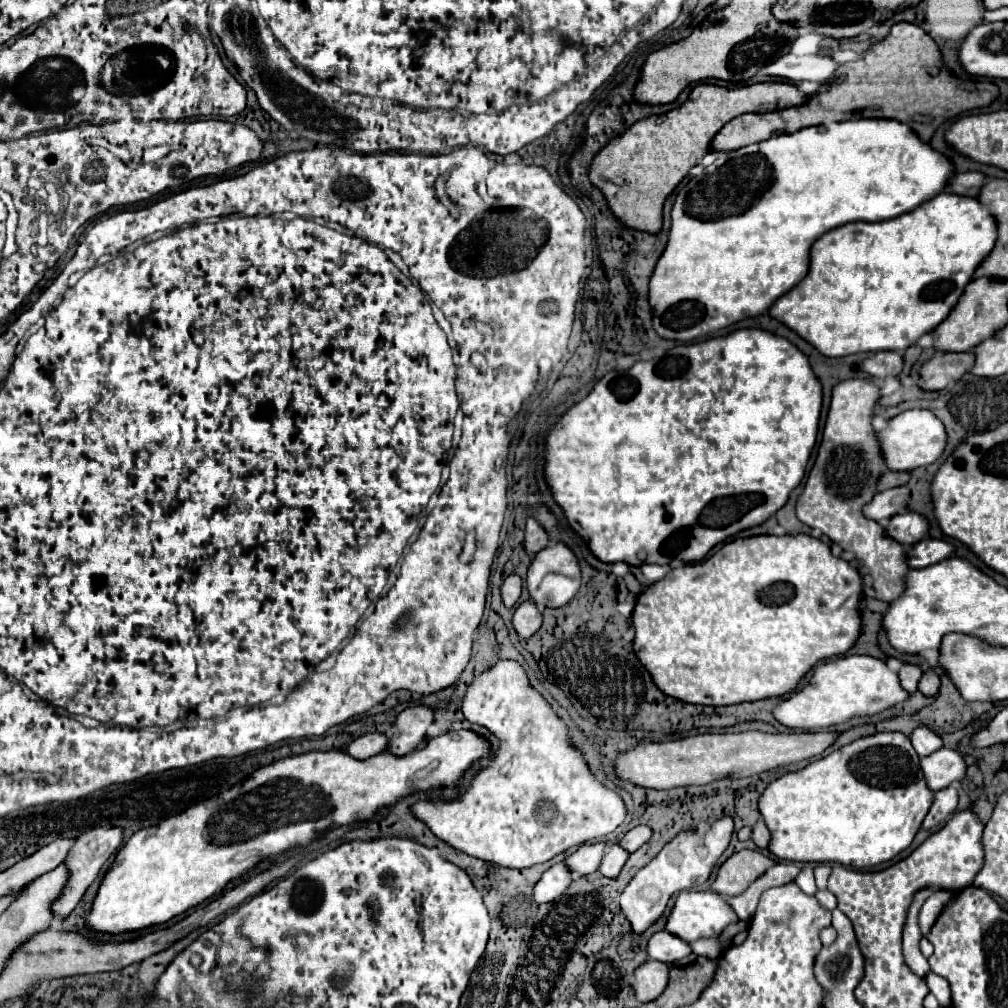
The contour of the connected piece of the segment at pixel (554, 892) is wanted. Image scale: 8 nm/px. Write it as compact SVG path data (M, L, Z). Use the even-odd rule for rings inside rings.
M563 862L551 866L543 876L541 880L535 884L535 902L537 904L545 904L545 902L553 902L555 898L559 898L573 882L575 874L571 874L569 868L565 868Z

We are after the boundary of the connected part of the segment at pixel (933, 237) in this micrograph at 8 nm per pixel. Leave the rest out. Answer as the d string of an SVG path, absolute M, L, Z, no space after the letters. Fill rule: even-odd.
M941 192L913 212L883 222L851 222L819 238L811 256L811 274L773 306L771 316L799 332L825 356L857 352L905 350L923 334L935 330L963 296L977 266L997 244L997 220L977 198Z

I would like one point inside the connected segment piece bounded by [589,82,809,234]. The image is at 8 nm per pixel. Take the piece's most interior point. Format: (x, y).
(637, 171)

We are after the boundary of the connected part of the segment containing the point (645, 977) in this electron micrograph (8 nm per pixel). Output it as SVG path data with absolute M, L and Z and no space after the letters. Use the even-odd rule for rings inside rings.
M647 960L635 970L635 998L639 1002L653 1002L669 982L669 966L663 962Z

